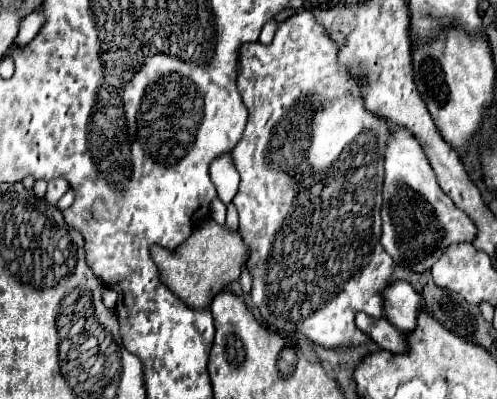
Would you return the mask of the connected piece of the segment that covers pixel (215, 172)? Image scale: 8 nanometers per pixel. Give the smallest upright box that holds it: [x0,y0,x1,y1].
[211,153,239,205]

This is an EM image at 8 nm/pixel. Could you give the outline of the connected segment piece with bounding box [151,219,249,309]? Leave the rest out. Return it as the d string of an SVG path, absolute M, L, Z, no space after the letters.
M209 219L199 223L179 249L167 251L163 247L151 247L151 257L159 267L163 283L189 307L201 309L209 307L213 297L241 275L241 267L249 259L249 247L237 231Z

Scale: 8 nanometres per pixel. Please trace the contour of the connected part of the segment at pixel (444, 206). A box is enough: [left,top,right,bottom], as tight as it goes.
[381,127,477,273]

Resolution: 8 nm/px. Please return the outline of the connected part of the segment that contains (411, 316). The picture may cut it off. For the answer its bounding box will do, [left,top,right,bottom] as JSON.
[385,281,423,333]

